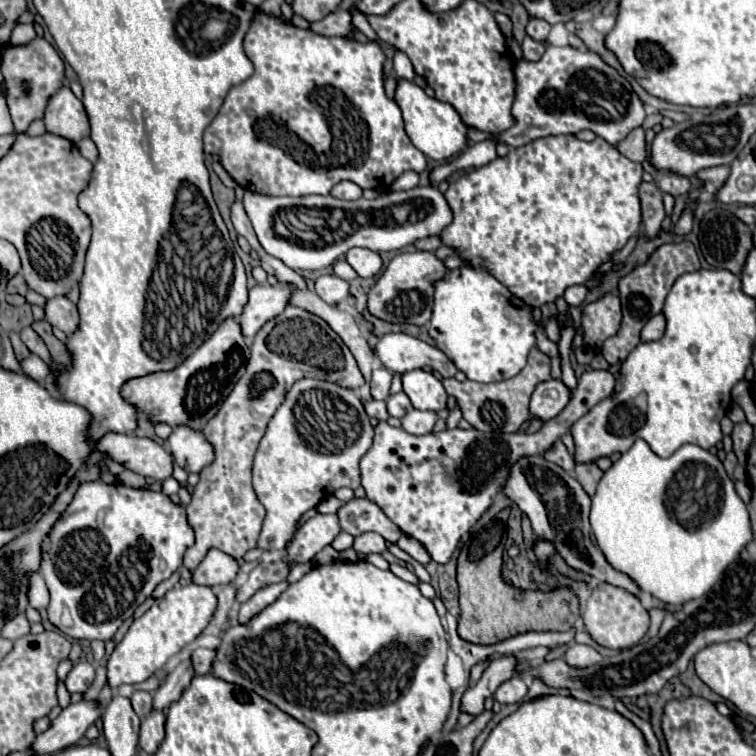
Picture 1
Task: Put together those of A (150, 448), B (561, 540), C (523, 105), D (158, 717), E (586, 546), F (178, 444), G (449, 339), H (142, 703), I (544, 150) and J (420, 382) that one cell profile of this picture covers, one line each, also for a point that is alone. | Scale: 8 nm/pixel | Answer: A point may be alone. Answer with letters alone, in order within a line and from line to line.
A
B E
C
D
F
G
H
I
J

